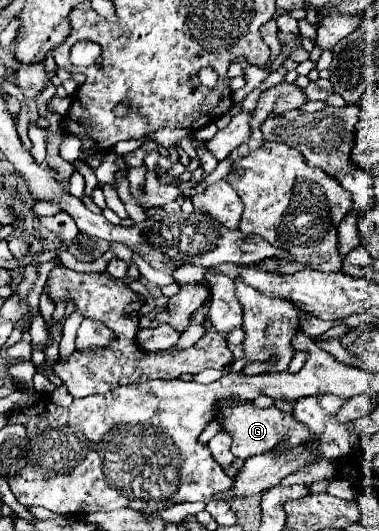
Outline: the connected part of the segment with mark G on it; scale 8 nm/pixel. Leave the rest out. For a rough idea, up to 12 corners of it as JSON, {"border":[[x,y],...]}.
{"border":[[221,408],[235,458],[309,446],[309,430],[279,408]]}

